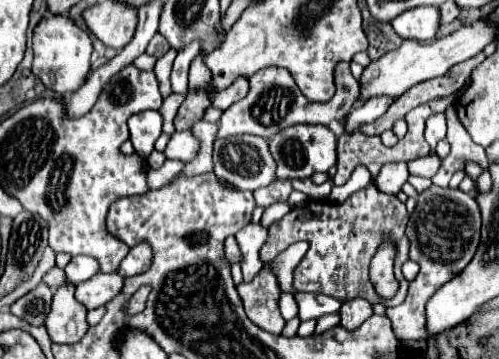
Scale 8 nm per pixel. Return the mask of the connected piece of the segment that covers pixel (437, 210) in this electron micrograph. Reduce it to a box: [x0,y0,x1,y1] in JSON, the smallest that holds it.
[386,186,480,340]

